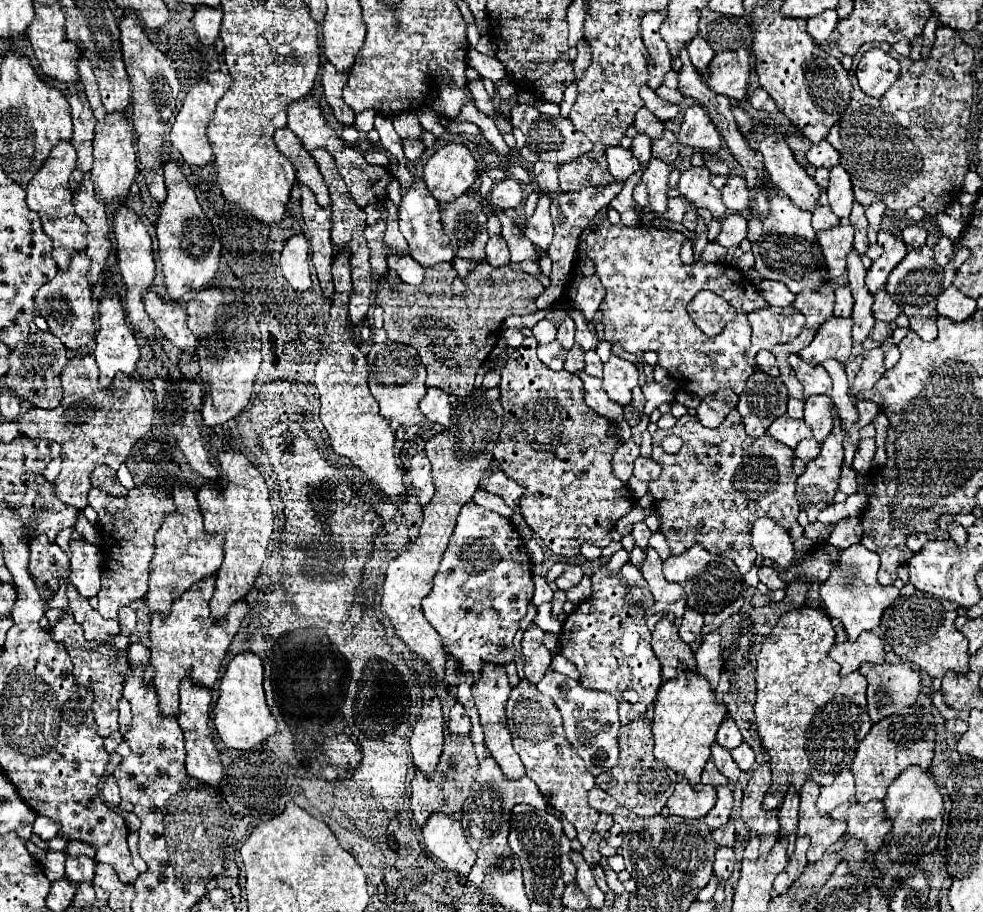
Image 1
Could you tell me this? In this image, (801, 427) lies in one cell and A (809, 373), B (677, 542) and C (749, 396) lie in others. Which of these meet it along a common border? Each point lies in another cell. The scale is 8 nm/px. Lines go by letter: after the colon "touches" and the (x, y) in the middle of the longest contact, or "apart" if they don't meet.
A: apart
B: touches (780, 441)
C: touches (774, 420)

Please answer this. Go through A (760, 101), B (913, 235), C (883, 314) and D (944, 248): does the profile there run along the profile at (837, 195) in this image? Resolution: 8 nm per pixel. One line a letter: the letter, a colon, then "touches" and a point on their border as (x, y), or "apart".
A: apart
B: apart
C: apart
D: apart

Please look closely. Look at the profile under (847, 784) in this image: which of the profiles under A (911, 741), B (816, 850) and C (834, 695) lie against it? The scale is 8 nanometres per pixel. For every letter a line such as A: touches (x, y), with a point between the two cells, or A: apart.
A: touches (854, 783)
B: touches (816, 805)
C: touches (834, 777)

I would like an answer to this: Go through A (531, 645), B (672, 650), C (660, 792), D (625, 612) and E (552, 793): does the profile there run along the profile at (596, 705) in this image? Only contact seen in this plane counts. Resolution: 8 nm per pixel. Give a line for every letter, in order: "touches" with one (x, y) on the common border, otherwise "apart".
A: touches (543, 676)
B: apart
C: touches (618, 755)
D: touches (606, 692)
E: touches (564, 730)

